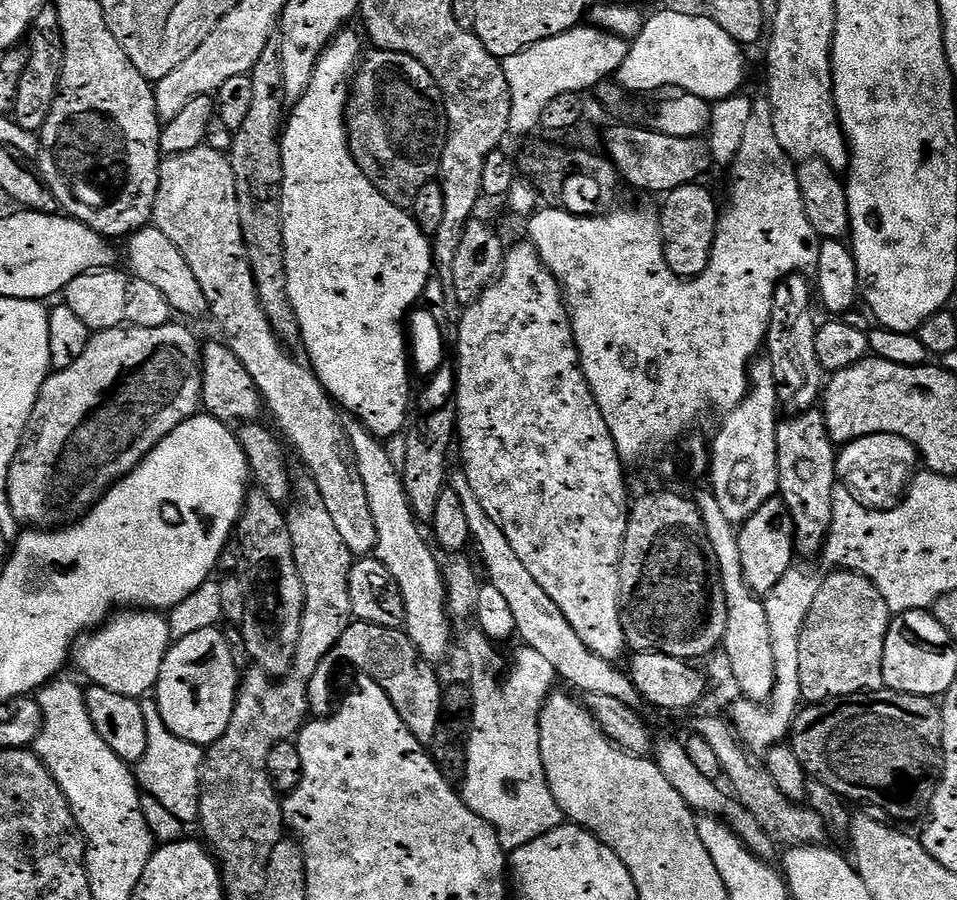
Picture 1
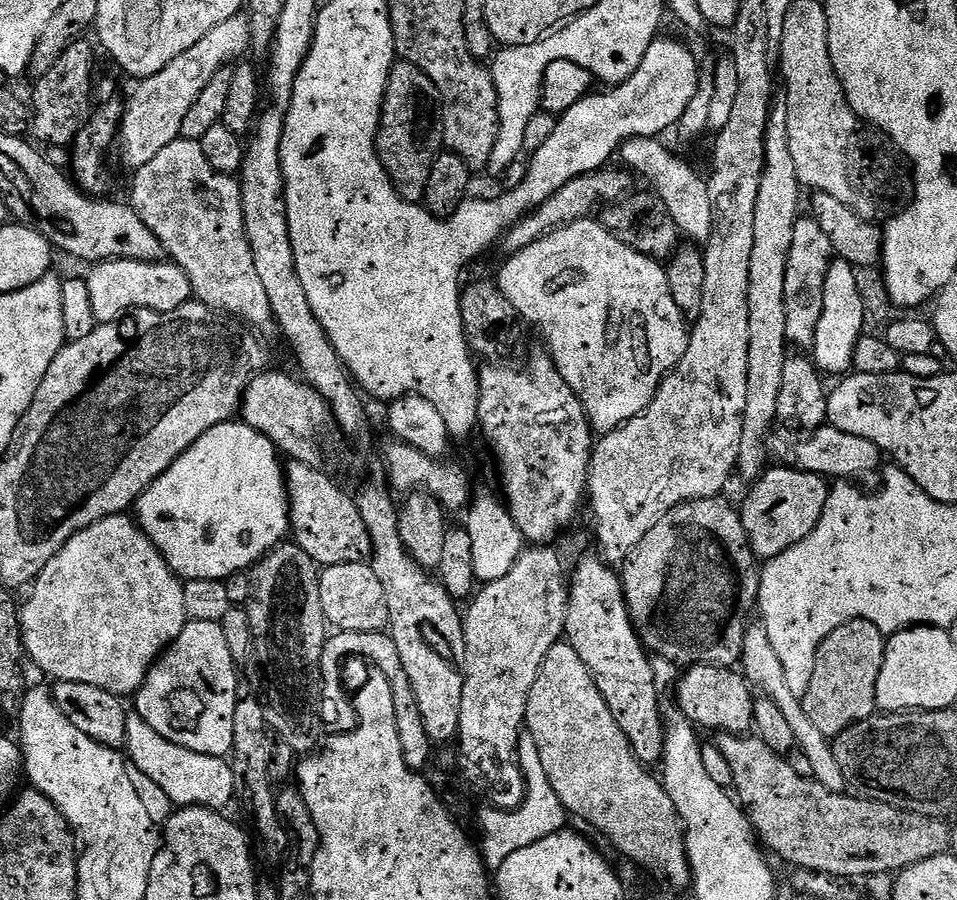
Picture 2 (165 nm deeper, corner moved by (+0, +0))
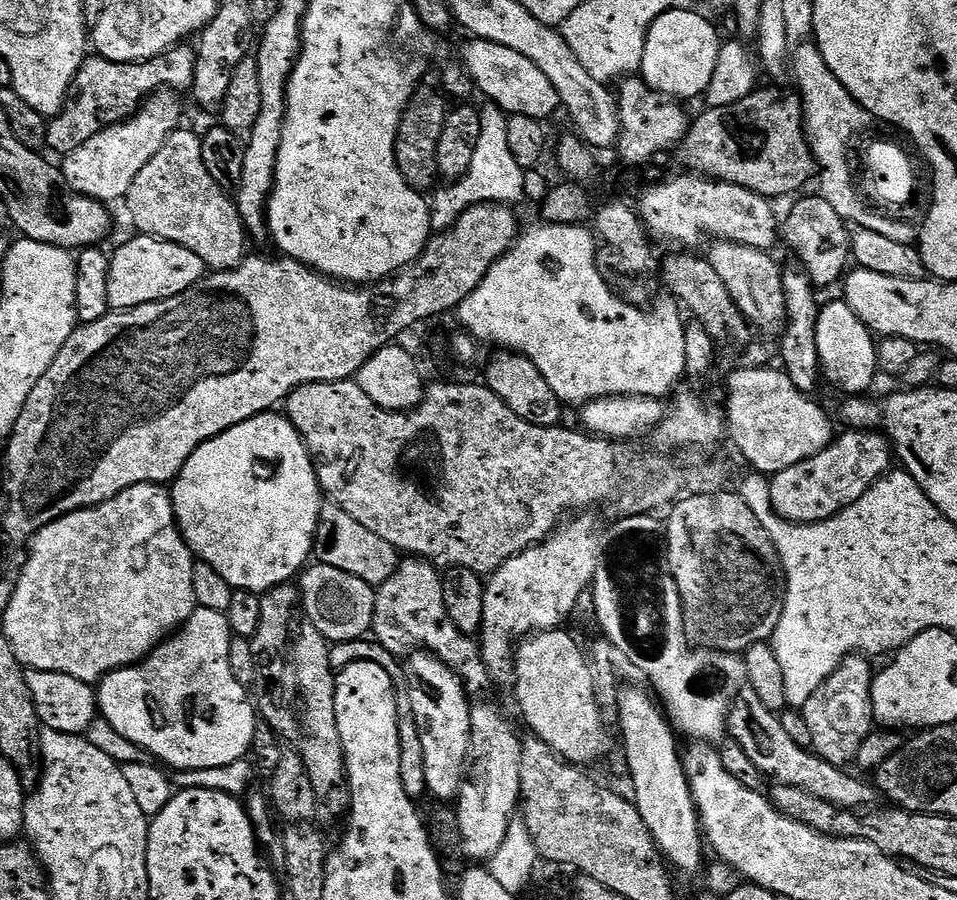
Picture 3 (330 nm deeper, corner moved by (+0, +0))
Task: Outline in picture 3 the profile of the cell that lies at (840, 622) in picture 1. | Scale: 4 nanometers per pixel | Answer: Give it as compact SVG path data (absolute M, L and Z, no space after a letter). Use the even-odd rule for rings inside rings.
M864 654L846 656L840 665L810 694L810 698L804 704L802 714L806 718L806 727L810 729L811 751L821 756L826 762L841 766L851 765L855 761L858 750L864 739L874 730L874 717L872 715L872 682L874 679L873 661Z

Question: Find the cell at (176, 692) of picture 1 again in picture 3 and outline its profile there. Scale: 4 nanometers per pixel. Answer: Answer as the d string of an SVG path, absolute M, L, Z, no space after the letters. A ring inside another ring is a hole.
M197 606L194 614L190 614L190 618L181 624L167 640L152 651L148 656L138 664L132 664L128 668L120 668L116 672L111 672L105 676L98 684L98 712L106 722L110 724L122 737L128 739L141 749L144 754L155 758L161 765L169 764L172 770L176 772L210 770L211 767L227 766L232 762L238 762L245 759L252 751L252 739L254 738L254 730L258 723L258 712L254 707L254 700L250 695L249 689L243 688L238 682L238 678L234 678L234 670L230 670L230 642L232 641L232 631L228 625L228 618L225 613L218 610L206 610Z

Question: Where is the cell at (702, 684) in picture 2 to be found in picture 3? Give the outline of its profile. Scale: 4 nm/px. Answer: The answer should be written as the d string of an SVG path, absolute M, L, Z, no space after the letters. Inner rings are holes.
M746 686L741 689L739 696L732 702L728 711L727 735L742 750L746 750L750 762L758 766L761 777L773 776L776 784L786 784L788 786L798 786L806 790L806 794L814 794L814 798L822 798L822 802L830 802L830 806L843 808L845 810L868 810L878 797L878 789L875 783L859 780L856 776L851 776L839 764L831 764L817 756L815 752L798 746L798 742L790 739L790 734L782 730L780 716L775 712L766 710L766 706L754 690Z

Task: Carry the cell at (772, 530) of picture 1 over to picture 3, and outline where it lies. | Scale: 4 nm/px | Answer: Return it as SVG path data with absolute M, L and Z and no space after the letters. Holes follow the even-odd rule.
M844 430L824 450L798 462L798 466L786 466L786 470L775 473L768 481L772 511L789 520L791 524L817 524L838 515L846 506L858 502L862 494L882 476L887 476L894 464L894 453L888 437L876 430Z

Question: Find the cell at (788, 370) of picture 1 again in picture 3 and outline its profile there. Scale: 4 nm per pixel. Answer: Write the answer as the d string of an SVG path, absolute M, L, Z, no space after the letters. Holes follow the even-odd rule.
M803 196L795 201L797 204L789 210L788 217L785 220L783 217L782 240L792 247L793 254L797 256L793 257L812 280L813 285L823 290L827 284L841 283L849 267L847 264L852 260L852 234L848 221L840 217L838 210L834 210L834 206L830 206L824 196Z

